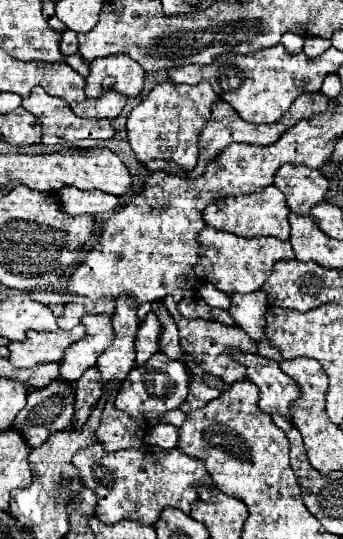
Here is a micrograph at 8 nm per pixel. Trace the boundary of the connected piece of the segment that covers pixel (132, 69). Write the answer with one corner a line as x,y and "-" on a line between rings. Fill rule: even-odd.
109,55
101,59
93,59
89,63
91,73
87,77
87,87
85,95
87,97
97,97
103,91
103,79
105,77
115,77
115,87
127,97
135,97
143,91
143,81
145,81
145,71
129,59
129,55

